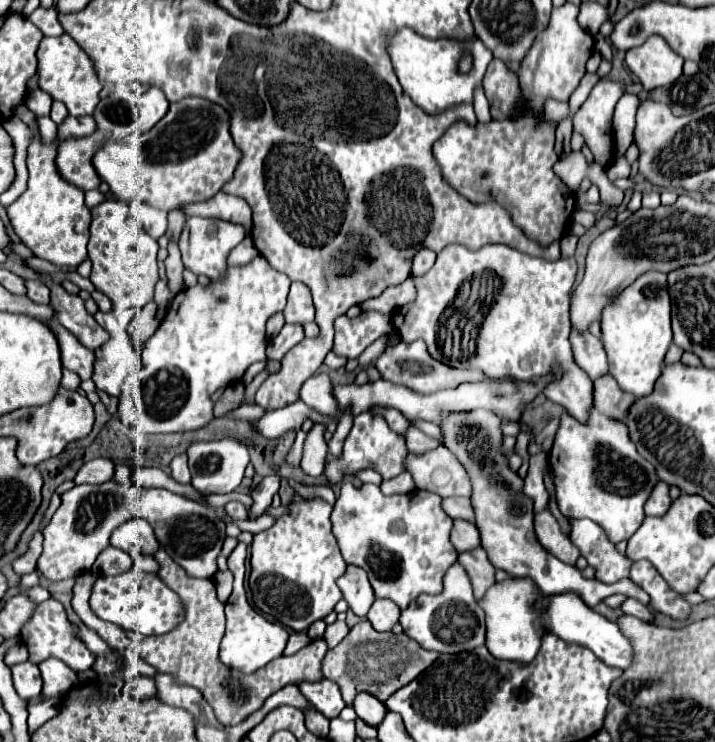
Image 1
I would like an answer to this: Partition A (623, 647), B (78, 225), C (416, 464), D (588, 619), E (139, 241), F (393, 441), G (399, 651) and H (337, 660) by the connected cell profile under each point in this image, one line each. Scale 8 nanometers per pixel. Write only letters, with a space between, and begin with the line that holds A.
A D
B
C
E
F
G H

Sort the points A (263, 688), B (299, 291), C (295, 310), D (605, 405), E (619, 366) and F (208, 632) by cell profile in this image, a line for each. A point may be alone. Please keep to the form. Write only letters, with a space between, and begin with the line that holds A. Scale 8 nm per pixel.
A F
B C
D
E

